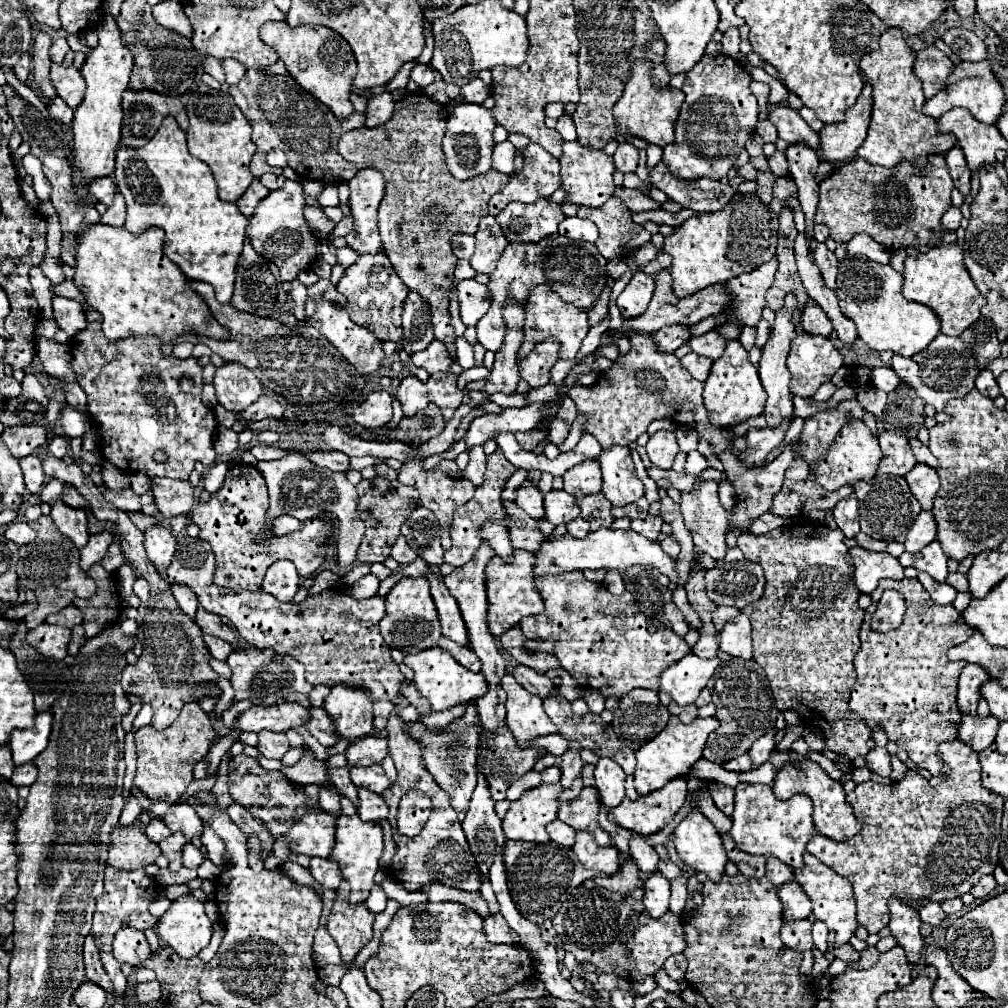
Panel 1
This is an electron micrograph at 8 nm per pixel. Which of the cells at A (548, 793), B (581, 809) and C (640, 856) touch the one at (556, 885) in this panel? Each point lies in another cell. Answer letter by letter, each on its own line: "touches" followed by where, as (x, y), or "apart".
A: touches (528, 842)
B: apart
C: apart

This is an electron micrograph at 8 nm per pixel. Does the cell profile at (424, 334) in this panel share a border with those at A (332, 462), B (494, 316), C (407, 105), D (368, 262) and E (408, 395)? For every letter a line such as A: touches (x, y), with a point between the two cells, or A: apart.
A: apart
B: apart
C: touches (429, 309)
D: touches (401, 316)
E: apart

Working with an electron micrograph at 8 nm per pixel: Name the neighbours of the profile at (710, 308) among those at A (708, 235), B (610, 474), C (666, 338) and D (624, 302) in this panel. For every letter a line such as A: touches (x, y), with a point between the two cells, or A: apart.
A: touches (692, 293)
B: apart
C: touches (669, 325)
D: touches (647, 306)

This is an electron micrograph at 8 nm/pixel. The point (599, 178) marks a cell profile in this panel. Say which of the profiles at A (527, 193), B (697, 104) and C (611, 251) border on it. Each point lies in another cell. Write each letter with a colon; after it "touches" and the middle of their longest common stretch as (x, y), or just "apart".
A: touches (559, 173)
B: apart
C: touches (595, 207)

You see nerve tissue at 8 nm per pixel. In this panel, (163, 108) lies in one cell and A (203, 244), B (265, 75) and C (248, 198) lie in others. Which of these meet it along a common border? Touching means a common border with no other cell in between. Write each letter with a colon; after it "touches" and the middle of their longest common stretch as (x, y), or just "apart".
A: touches (156, 131)
B: apart
C: apart

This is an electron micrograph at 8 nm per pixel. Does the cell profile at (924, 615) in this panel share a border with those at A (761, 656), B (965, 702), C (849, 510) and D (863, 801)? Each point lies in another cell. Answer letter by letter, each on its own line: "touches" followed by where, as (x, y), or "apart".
A: touches (854, 676)
B: touches (957, 690)
C: apart
D: touches (937, 750)

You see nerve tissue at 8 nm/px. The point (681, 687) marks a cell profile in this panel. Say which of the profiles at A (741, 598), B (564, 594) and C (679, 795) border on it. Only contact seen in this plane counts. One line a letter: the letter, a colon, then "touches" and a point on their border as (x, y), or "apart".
A: apart
B: touches (668, 667)
C: apart

